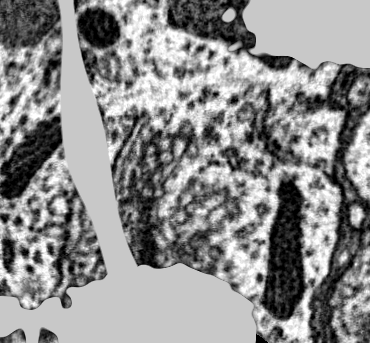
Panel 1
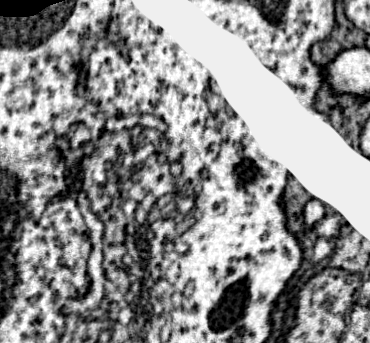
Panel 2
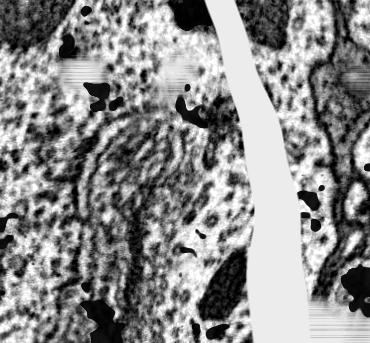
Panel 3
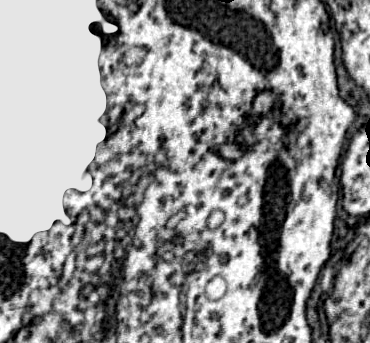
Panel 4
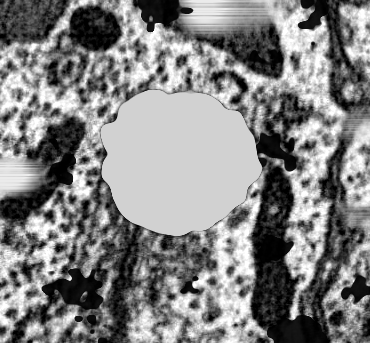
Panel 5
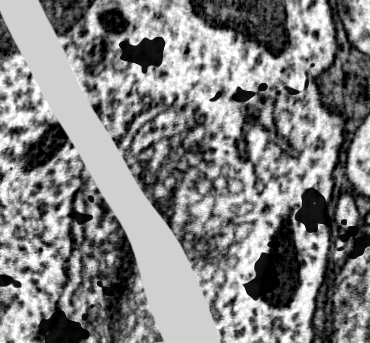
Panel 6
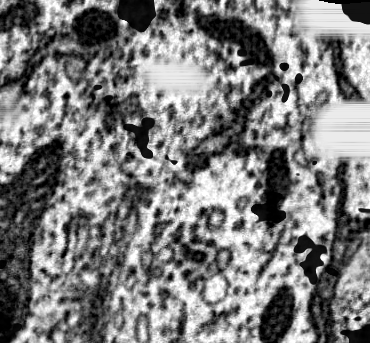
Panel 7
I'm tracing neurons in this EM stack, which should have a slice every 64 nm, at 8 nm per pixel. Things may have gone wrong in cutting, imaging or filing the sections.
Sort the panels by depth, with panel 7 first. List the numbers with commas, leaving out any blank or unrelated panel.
7, 4, 5, 1, 6, 3, 2

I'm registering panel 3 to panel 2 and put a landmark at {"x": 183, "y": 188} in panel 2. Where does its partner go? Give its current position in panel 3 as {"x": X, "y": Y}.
{"x": 185, "y": 177}

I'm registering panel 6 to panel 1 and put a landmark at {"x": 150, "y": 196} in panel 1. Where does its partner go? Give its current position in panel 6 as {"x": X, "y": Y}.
{"x": 159, "y": 191}

